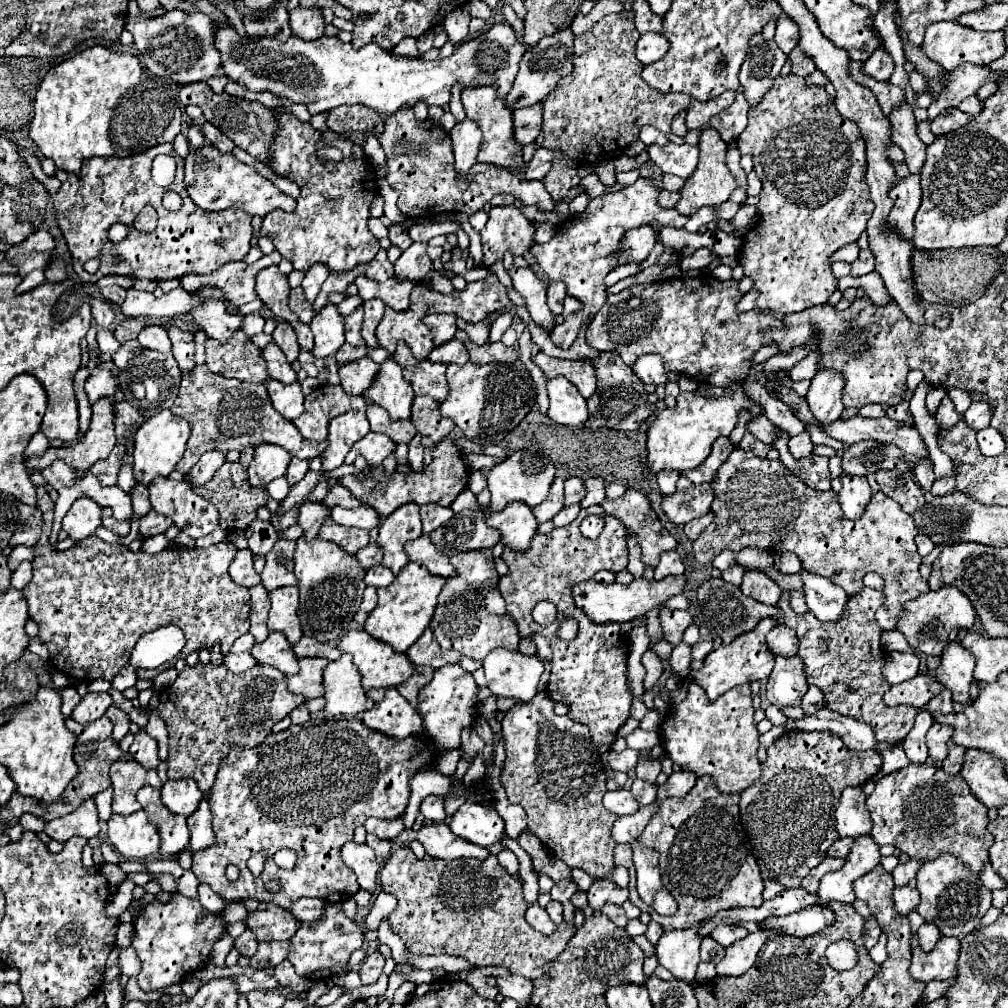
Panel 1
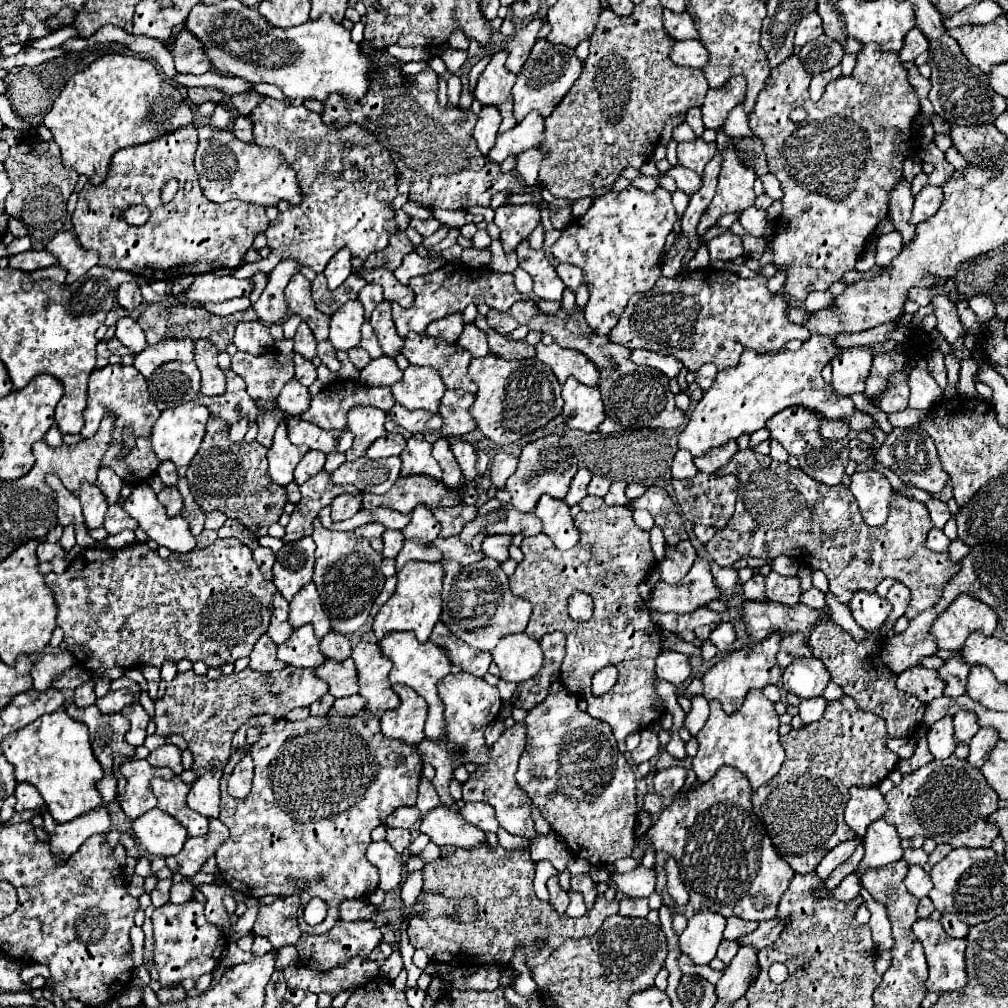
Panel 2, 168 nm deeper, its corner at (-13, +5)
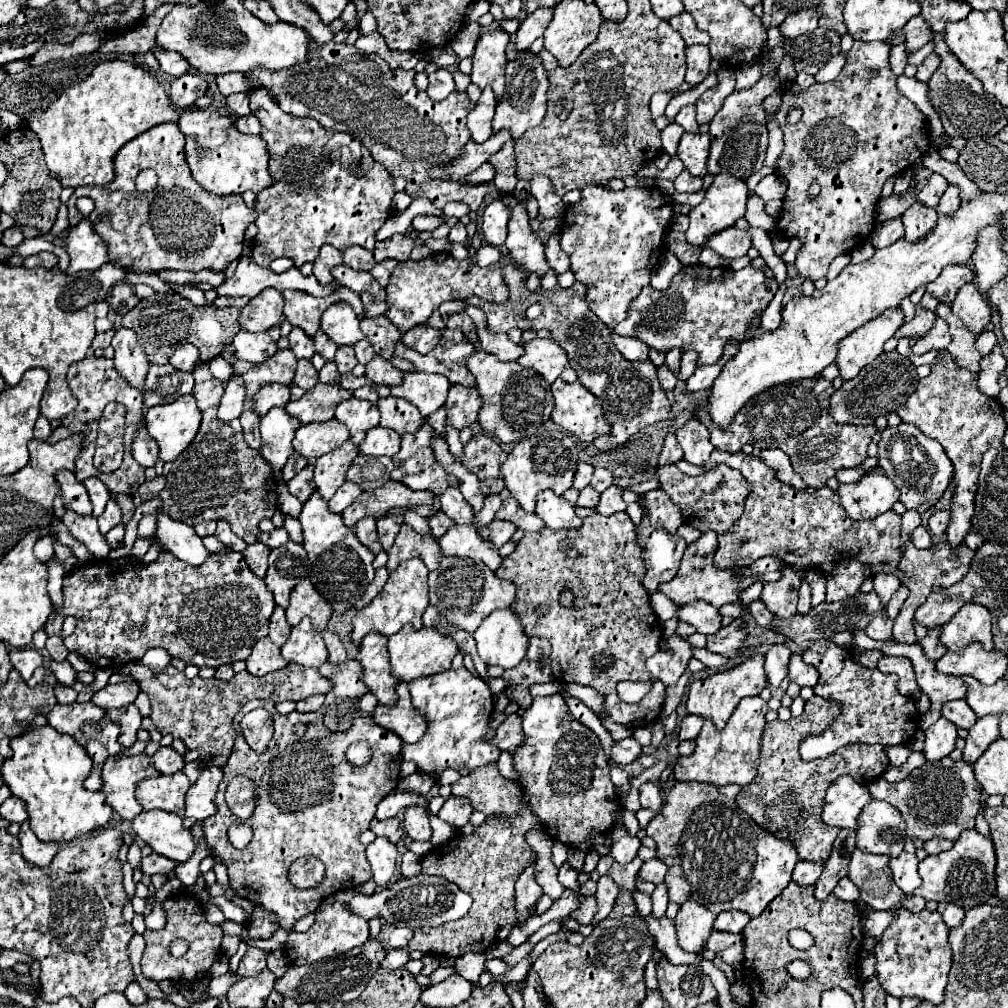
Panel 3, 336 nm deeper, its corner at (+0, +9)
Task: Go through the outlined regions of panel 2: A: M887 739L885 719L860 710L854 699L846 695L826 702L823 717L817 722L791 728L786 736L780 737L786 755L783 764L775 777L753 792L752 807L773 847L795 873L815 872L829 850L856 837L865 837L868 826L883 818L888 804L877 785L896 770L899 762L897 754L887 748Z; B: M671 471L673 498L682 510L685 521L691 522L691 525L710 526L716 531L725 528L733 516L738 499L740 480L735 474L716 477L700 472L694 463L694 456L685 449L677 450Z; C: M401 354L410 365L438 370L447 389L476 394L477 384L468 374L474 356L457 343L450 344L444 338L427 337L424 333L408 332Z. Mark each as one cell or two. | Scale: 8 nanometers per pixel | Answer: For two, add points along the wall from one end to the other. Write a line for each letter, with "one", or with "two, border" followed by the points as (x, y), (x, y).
A: two, border (876, 786), (854, 785), (848, 791), (843, 818), (856, 836)
B: two, border (699, 472), (690, 478), (672, 479)
C: one

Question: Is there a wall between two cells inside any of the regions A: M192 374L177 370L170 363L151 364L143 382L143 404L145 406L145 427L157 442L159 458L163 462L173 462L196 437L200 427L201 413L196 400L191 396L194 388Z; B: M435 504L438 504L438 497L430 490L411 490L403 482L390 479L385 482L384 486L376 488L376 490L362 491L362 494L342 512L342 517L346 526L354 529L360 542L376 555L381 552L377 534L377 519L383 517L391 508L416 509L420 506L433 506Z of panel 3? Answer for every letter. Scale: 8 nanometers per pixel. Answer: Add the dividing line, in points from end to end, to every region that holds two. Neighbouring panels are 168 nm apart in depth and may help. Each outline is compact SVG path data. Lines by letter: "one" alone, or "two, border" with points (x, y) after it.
A: two, border (190, 395), (185, 394), (173, 401), (153, 405), (146, 410)
B: two, border (377, 518), (364, 516), (353, 527)

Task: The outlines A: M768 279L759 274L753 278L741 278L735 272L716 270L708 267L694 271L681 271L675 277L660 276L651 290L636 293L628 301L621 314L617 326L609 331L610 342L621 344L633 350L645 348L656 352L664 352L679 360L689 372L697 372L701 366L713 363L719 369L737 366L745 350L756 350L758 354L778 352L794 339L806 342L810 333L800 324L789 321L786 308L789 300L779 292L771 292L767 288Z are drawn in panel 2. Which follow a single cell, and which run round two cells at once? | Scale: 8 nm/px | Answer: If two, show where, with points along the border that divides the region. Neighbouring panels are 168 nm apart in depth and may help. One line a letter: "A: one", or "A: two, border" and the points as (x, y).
A: one

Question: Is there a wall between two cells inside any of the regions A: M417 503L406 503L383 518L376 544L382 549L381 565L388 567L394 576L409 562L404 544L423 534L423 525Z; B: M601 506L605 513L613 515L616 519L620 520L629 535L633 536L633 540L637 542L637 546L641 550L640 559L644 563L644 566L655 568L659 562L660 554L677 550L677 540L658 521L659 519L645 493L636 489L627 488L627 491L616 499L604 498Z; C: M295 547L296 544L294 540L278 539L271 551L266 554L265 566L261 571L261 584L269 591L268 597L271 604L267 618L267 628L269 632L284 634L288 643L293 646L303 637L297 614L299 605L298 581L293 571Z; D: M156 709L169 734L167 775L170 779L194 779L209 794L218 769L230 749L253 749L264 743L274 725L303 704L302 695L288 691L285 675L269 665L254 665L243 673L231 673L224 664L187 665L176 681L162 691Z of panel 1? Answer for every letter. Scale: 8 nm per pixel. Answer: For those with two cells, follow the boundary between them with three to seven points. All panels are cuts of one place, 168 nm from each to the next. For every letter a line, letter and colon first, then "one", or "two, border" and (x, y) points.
A: one
B: one
C: two, border (296, 586), (279, 586), (269, 591)
D: one

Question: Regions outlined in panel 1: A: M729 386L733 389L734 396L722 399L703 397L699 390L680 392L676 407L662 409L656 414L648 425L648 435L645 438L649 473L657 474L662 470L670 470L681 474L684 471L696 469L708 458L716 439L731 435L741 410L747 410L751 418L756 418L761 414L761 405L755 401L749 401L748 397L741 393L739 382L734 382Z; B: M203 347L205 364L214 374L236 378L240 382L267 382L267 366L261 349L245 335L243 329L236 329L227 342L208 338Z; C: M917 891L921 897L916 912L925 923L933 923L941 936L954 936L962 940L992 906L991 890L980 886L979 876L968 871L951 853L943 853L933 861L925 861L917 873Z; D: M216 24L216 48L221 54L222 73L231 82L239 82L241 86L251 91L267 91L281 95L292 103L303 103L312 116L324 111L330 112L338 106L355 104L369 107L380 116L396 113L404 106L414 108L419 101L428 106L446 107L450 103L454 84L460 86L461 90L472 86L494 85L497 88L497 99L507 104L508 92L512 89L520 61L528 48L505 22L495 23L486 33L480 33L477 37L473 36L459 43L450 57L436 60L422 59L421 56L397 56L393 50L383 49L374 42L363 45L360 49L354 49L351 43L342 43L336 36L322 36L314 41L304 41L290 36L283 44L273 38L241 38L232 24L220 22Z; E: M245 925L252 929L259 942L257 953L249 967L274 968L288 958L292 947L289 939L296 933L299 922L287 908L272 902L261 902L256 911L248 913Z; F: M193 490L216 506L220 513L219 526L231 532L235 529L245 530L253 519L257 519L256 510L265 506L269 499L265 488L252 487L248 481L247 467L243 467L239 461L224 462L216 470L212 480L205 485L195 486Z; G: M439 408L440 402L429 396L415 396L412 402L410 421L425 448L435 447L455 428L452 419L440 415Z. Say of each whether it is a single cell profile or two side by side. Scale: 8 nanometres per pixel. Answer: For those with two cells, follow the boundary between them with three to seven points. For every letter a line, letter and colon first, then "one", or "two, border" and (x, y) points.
A: one
B: one
C: one
D: one
E: two, border (288, 940), (270, 939), (259, 942)
F: one
G: one

